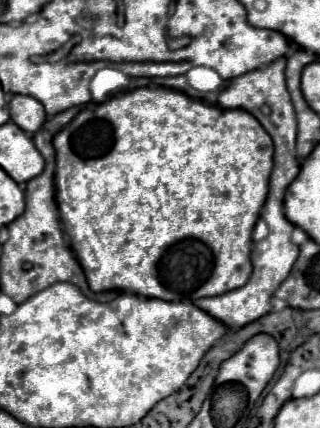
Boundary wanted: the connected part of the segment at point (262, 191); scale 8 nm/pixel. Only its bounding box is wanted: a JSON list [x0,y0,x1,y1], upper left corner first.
[54,87,274,301]

